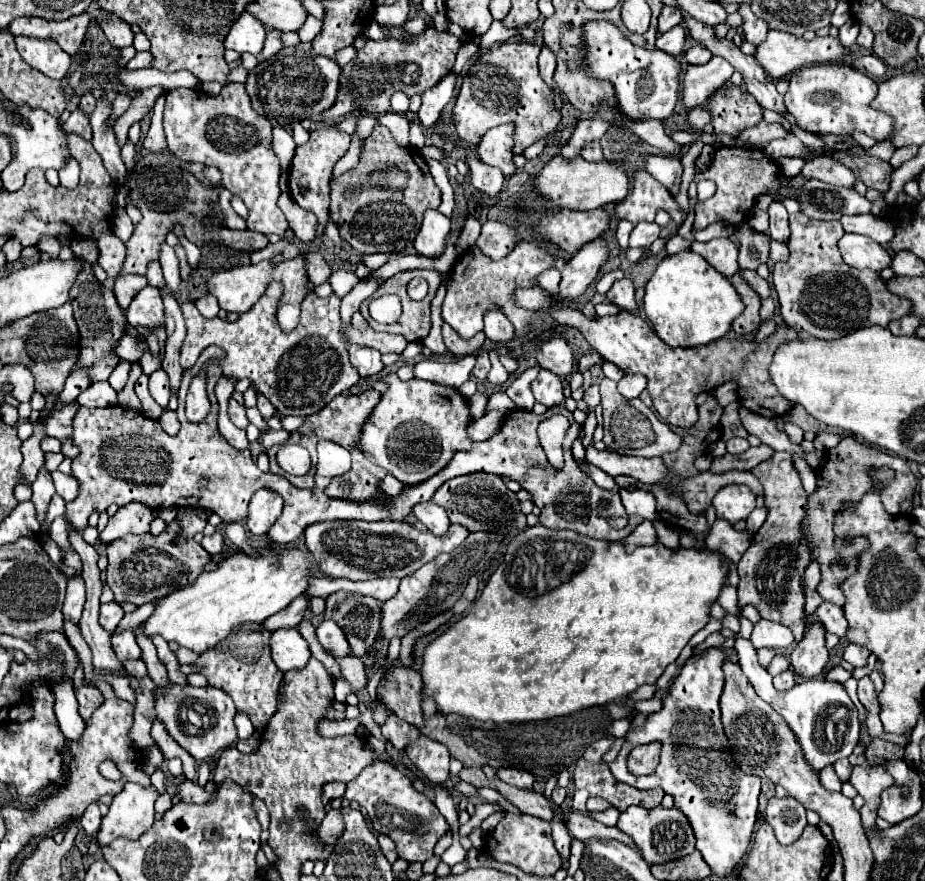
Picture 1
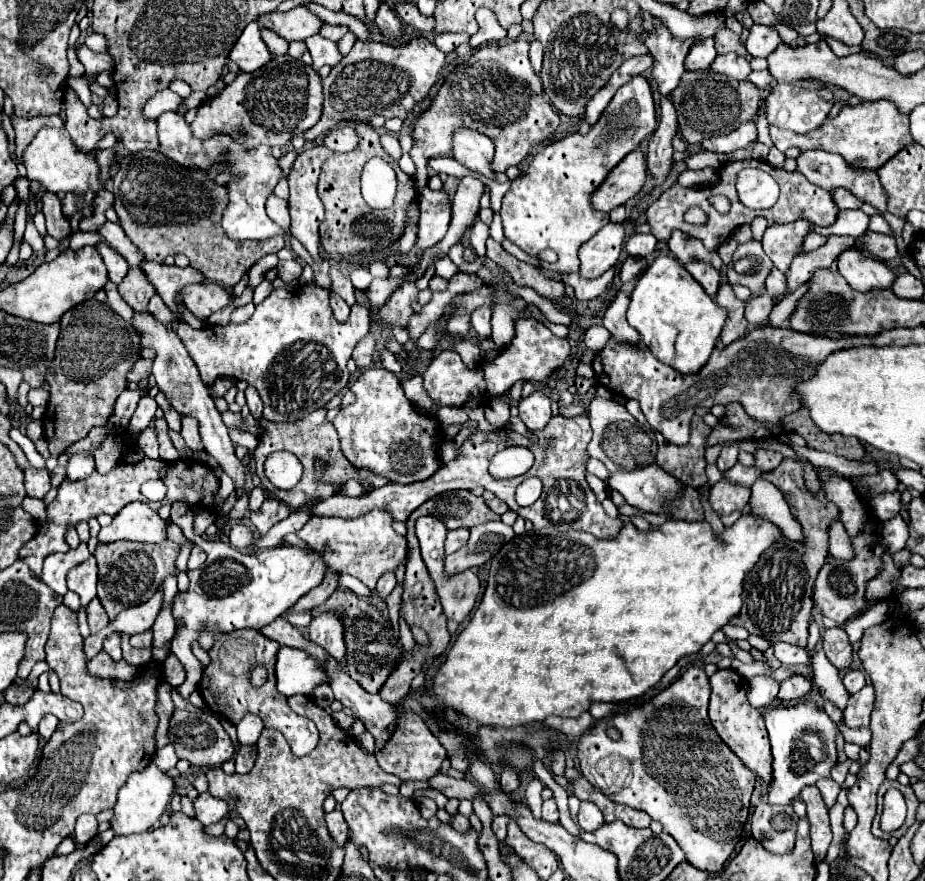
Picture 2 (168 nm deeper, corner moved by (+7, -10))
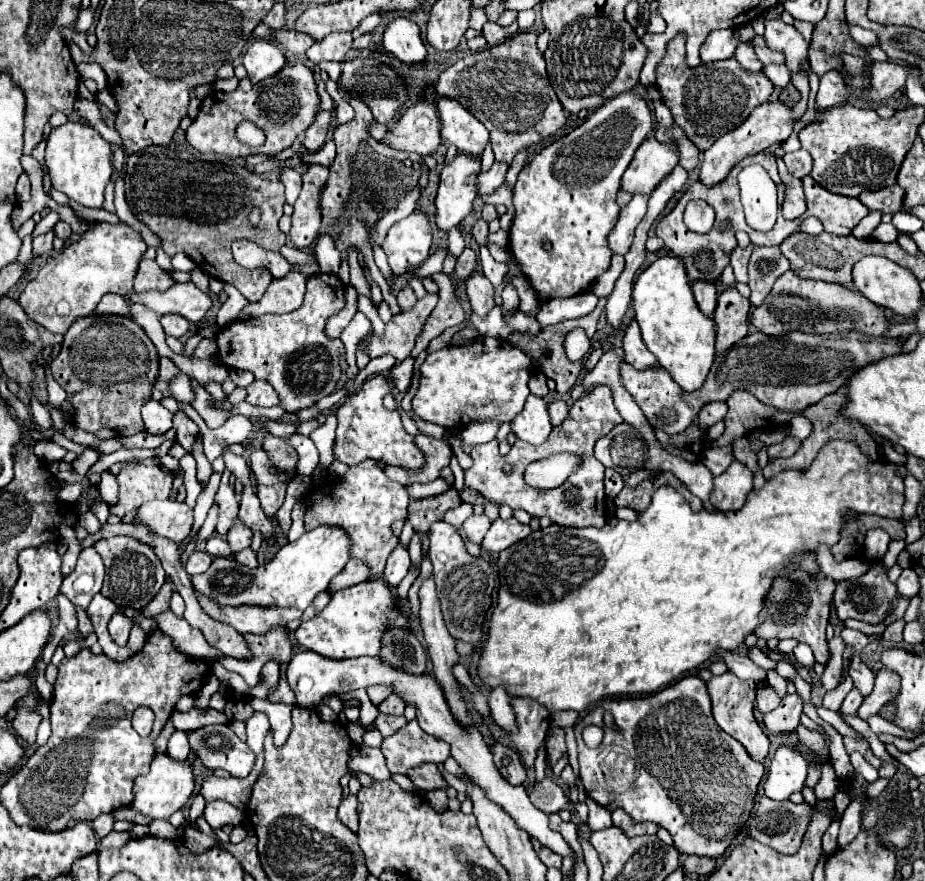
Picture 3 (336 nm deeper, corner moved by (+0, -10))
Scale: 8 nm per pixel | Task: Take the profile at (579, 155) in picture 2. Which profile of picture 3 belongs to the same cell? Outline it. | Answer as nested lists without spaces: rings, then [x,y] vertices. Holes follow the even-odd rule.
[[[634,90],[618,94],[582,126],[538,152],[518,174],[512,196],[516,216],[508,248],[540,298],[586,292],[608,270],[612,254],[606,236],[620,214],[616,206],[620,178],[652,126],[652,112],[640,94]],[[546,242],[552,244],[552,250],[544,250]]]

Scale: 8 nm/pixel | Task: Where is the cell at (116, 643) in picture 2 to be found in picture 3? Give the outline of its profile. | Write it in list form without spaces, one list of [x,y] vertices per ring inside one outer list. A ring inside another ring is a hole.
[[[116,612],[108,624],[108,632],[112,636],[112,640],[118,644],[118,646],[126,646],[128,644],[128,634],[130,634],[130,620],[122,614],[122,612]]]

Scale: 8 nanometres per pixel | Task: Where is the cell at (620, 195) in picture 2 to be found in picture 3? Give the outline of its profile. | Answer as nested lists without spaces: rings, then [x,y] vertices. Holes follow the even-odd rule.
[[[648,138],[634,154],[630,168],[622,176],[620,190],[628,194],[650,194],[656,184],[678,164],[674,144],[662,144],[656,138]]]

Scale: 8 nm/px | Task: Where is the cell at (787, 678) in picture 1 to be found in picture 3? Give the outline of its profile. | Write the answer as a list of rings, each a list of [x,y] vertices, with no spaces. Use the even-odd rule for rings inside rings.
[[[764,684],[756,690],[756,706],[762,714],[772,712],[778,704],[780,704],[780,696],[776,694],[776,690],[770,684]]]

